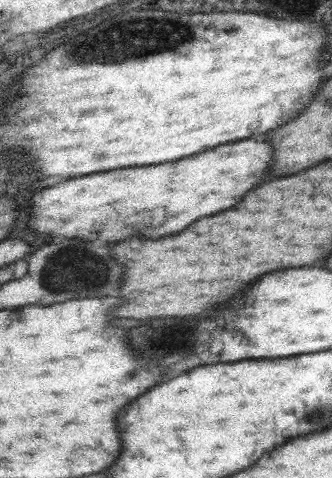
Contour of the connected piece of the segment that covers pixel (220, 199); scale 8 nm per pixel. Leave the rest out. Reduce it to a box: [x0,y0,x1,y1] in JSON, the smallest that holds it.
[31,139,273,243]

